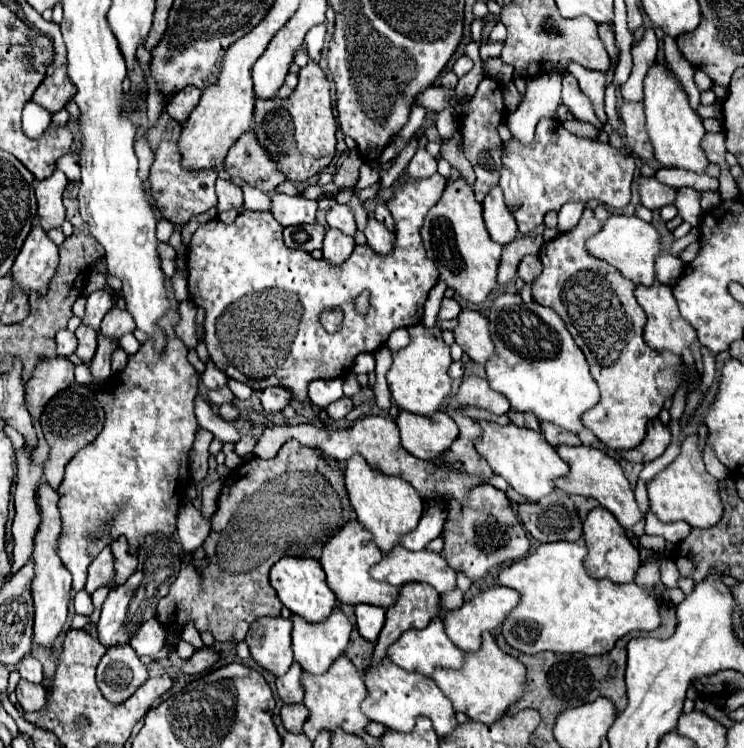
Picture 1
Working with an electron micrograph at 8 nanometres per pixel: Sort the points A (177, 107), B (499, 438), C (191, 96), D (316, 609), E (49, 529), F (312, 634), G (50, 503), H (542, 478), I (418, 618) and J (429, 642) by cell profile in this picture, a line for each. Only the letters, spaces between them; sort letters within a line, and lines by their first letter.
A C
B H
D
E G
F
I
J

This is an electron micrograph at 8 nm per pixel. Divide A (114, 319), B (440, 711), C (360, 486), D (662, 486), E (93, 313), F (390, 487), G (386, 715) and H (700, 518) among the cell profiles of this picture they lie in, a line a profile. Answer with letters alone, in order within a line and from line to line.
A
B G
C F
D H
E

